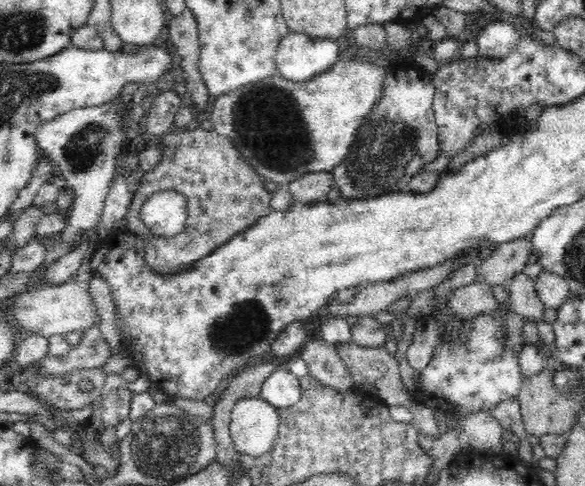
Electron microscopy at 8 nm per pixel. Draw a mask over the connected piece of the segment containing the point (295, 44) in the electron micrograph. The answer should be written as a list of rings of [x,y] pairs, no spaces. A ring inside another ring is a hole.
[[[290,31],[278,45],[277,72],[286,80],[310,80],[340,60],[340,41]]]

